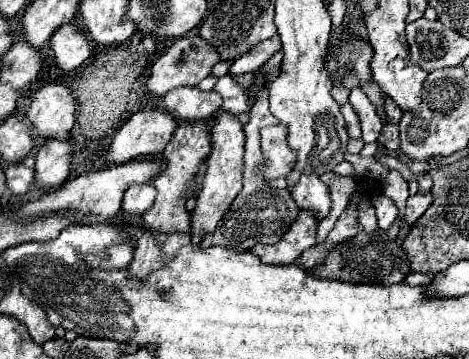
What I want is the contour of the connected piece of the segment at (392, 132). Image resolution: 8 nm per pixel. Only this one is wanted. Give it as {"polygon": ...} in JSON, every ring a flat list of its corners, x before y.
{"polygon":[[386,124,381,131,378,141,390,150,398,150,400,146,398,125]]}

